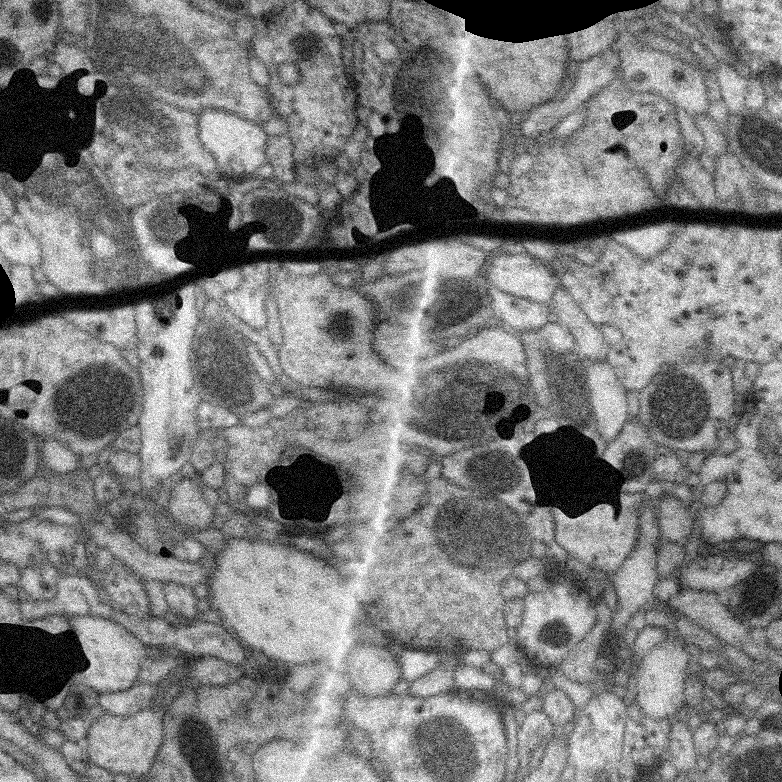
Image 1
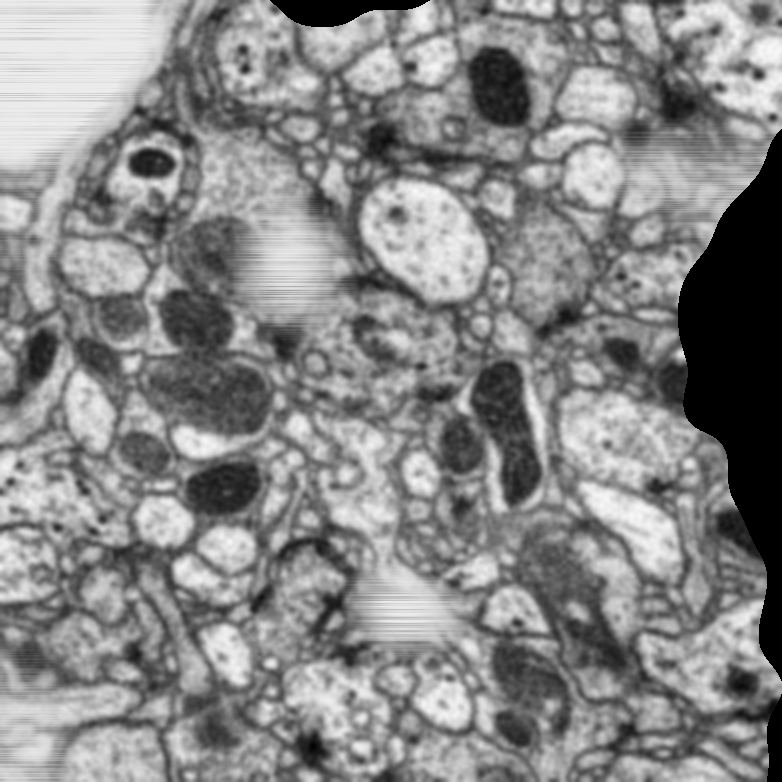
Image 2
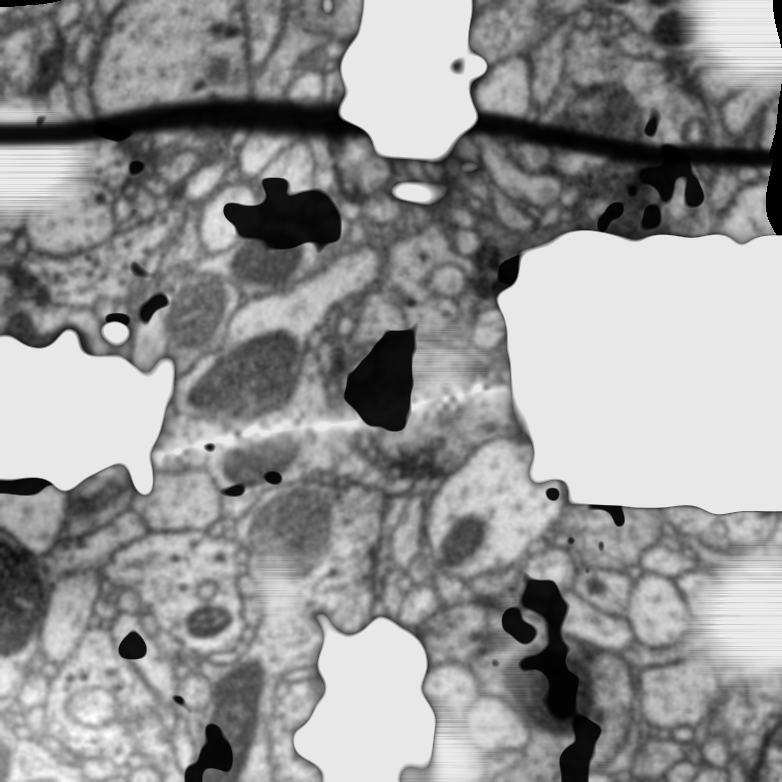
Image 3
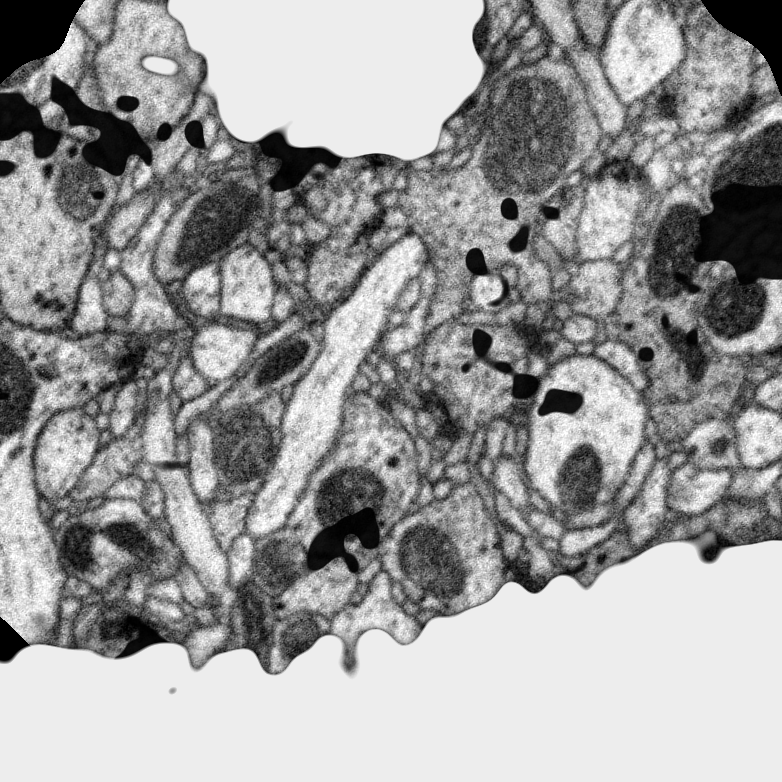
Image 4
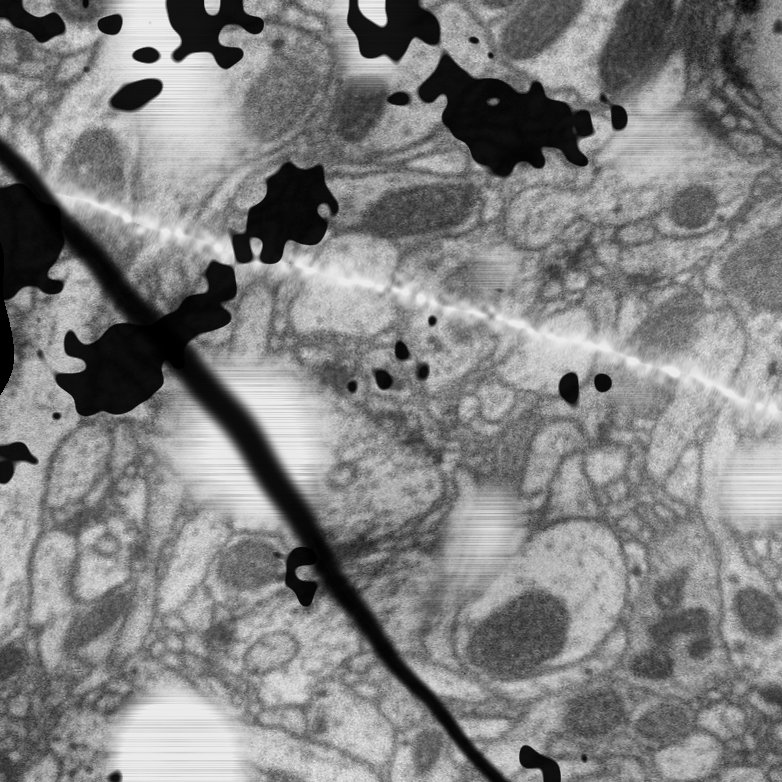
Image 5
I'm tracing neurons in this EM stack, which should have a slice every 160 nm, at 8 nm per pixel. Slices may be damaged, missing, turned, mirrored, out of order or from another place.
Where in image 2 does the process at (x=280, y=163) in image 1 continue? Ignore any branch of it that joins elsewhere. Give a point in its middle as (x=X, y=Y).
(x=397, y=680)

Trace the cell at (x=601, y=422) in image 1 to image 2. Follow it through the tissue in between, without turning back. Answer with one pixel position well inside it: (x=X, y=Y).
(x=91, y=417)

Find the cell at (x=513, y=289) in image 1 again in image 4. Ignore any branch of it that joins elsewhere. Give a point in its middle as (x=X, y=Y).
(x=220, y=352)

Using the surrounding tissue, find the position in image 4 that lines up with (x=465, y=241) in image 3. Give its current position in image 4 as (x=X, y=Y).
(x=409, y=230)

